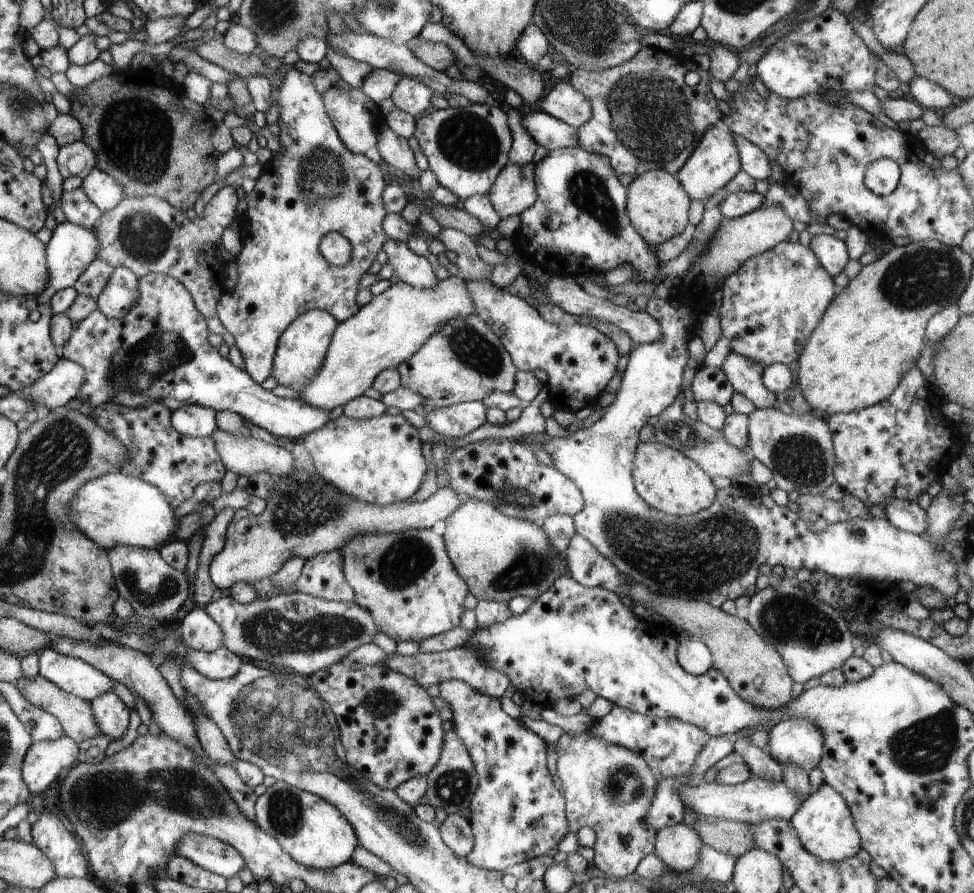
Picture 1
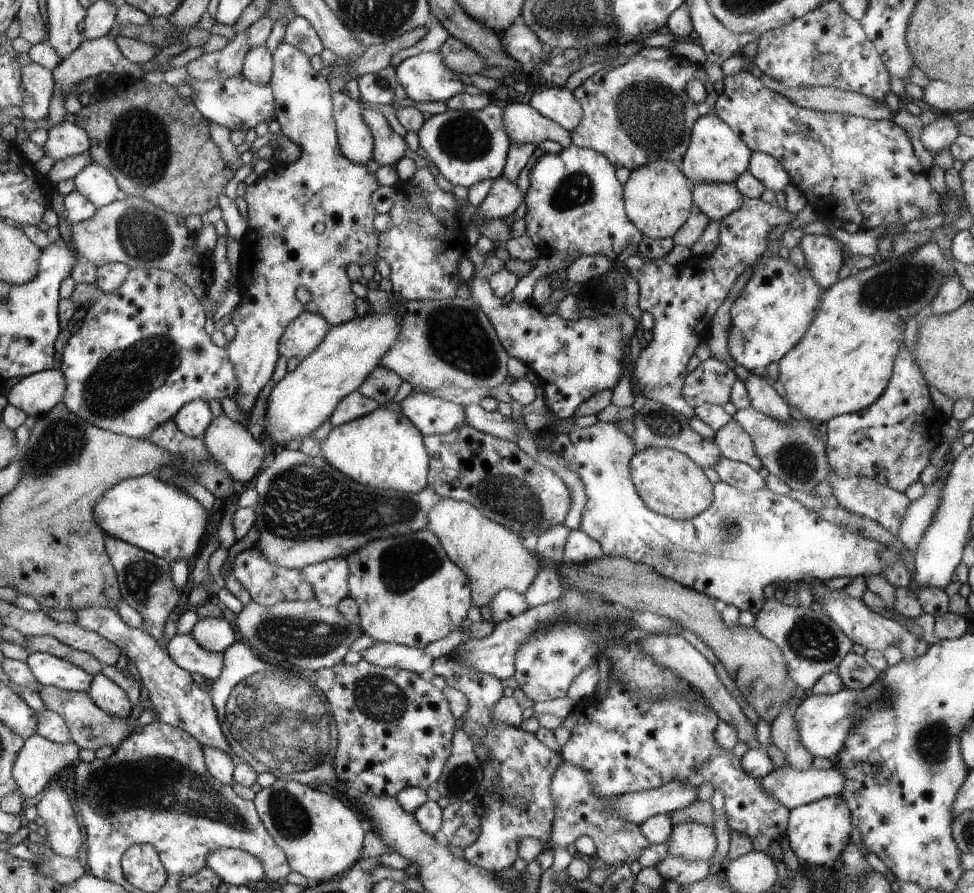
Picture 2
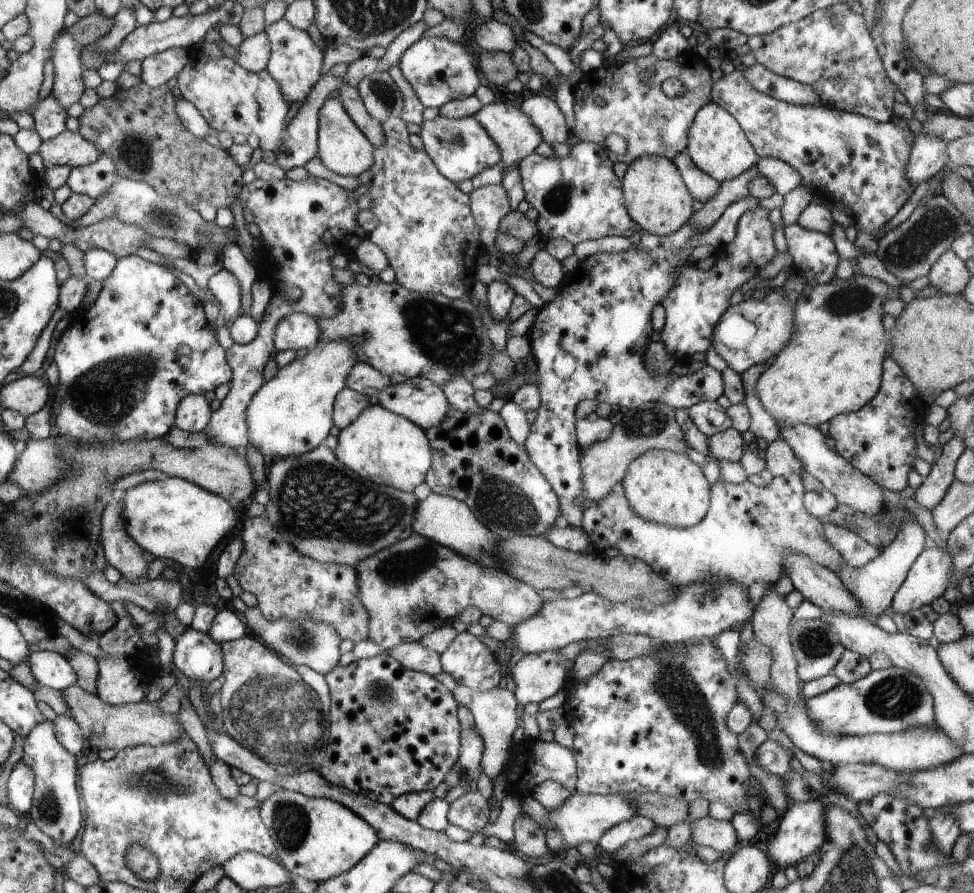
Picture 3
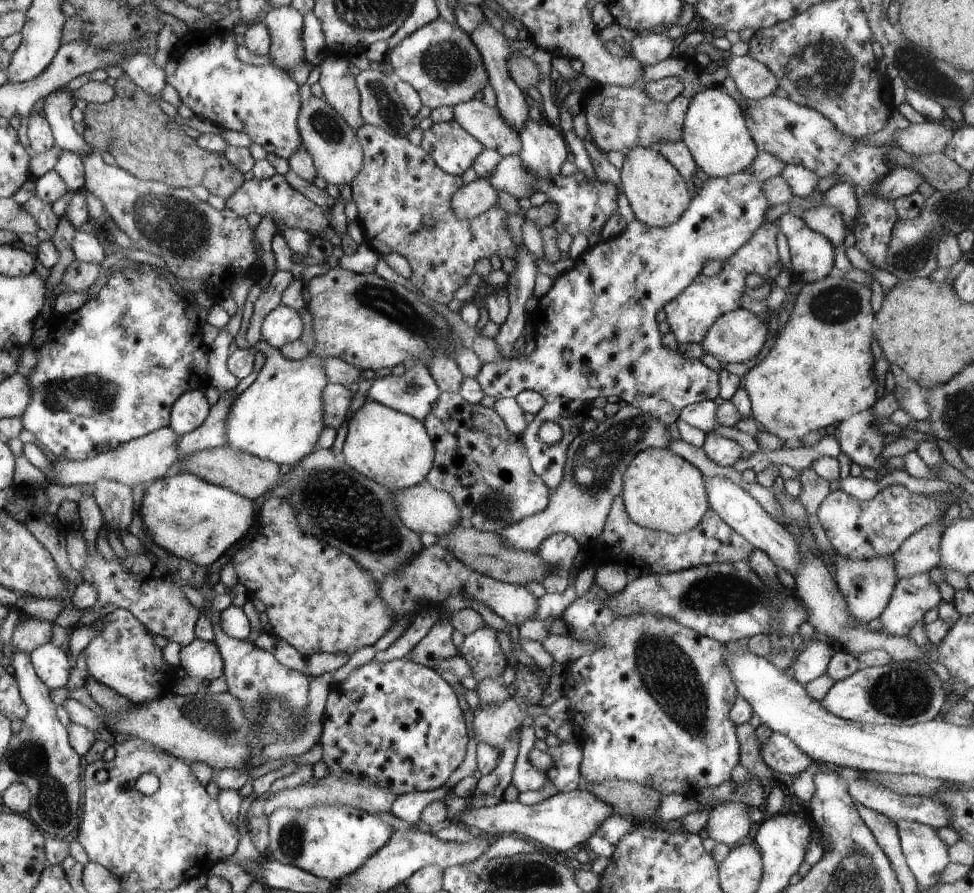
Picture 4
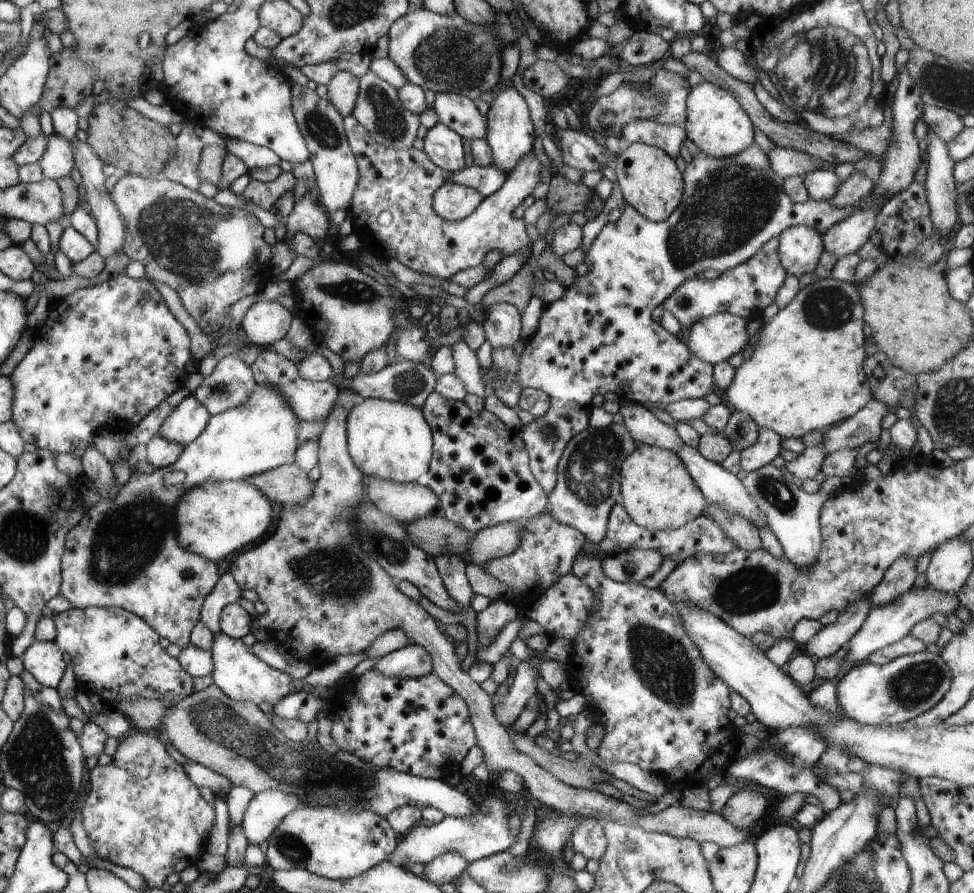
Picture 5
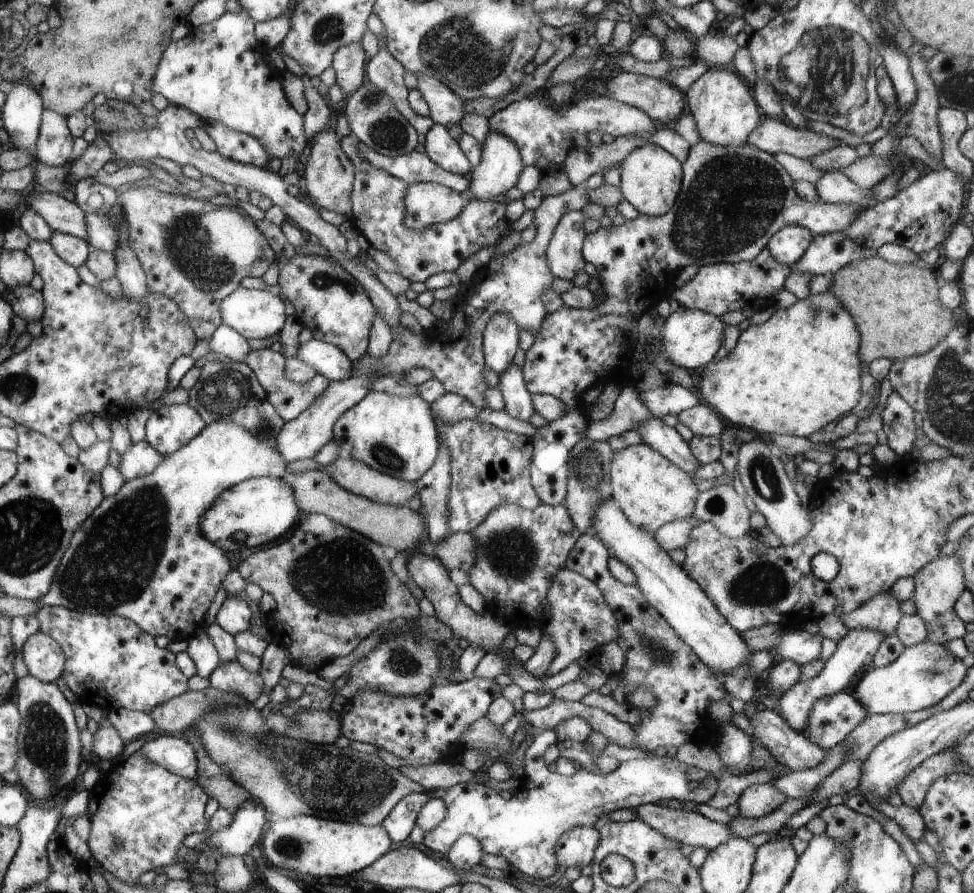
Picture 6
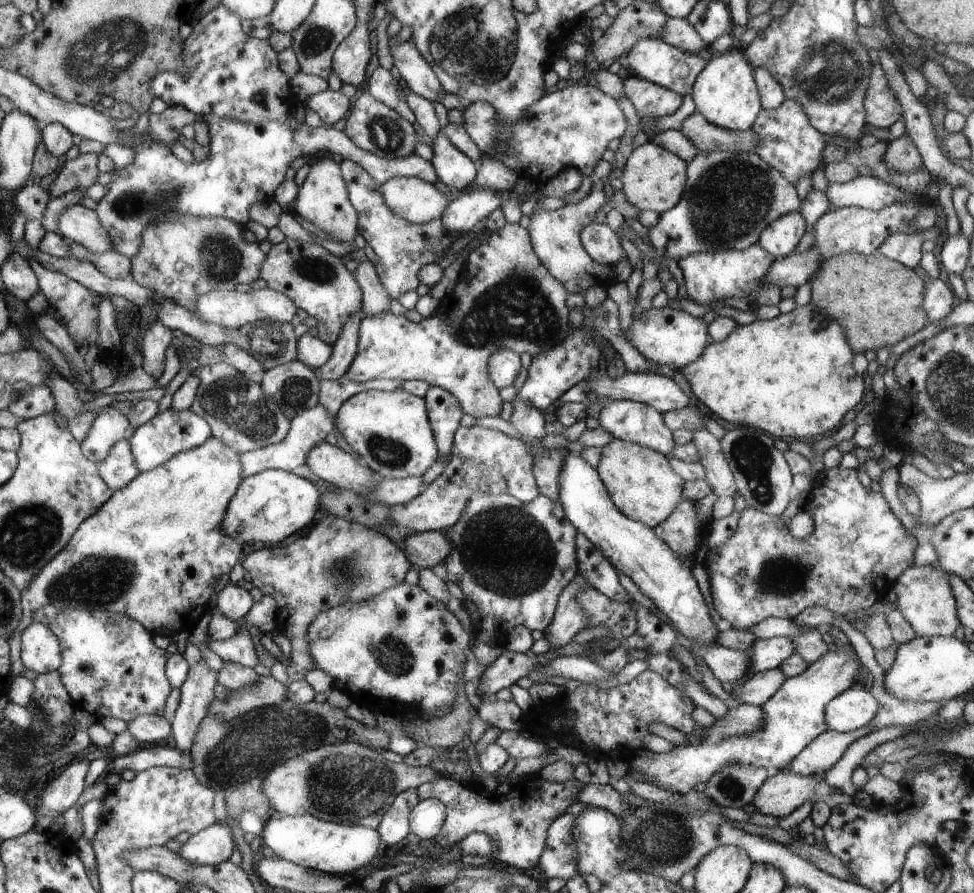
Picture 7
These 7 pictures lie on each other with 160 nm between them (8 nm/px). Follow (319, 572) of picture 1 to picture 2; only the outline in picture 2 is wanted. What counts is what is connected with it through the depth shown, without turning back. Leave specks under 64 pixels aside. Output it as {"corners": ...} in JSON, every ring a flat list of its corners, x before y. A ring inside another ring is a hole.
{"corners":[[346,558,328,559,305,566,301,571,308,583,312,584,316,598,323,605,337,606,341,600,350,596,350,585,347,581,350,565]]}

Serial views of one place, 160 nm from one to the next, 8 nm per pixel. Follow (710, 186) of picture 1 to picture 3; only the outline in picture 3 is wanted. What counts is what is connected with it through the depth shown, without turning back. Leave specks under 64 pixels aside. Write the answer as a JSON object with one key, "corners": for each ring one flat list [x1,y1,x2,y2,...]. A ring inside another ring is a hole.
{"corners":[[708,102,696,112,688,131,684,151,702,172,719,183,744,174,749,168,754,167,759,159,746,134,742,132,740,124,736,122,736,118,714,102]]}

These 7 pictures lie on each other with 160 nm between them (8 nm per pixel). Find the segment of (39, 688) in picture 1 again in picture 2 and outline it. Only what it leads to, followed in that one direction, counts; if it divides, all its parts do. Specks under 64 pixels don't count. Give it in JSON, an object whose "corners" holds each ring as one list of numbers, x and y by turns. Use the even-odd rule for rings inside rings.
{"corners":[[42,687,39,690,39,697,46,709,59,714,66,721,71,740,80,745,80,748,88,748,95,752,102,747,112,747,116,750,120,743,127,740,130,734,134,734,140,728,138,720,134,722,136,726,132,726,132,724,128,724,131,723,128,717,117,717,101,709,88,692]]}

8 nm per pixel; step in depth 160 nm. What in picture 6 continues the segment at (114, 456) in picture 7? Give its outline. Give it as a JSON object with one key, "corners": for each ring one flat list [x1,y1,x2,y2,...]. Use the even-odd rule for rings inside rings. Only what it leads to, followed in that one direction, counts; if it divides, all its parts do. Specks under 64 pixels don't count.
{"corners":[[146,440,132,443,130,450,121,456,118,470,125,478,125,482,149,475,167,456,161,455]]}

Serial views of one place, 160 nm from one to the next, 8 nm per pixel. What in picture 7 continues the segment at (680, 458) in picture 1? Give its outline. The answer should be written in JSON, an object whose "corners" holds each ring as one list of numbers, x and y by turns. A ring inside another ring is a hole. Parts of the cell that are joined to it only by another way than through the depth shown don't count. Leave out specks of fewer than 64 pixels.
{"corners":[[614,437,604,445,597,471,612,502,626,516,656,528,684,500,682,477,670,466,669,459,651,448]]}

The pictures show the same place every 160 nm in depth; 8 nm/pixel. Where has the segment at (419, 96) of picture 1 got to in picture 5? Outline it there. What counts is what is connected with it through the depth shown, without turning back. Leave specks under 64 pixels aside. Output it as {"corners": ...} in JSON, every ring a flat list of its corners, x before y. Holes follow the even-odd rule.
{"corners":[[410,7,407,14,396,20,387,34,389,36,388,58,400,68,408,83,421,86,424,90,432,90,435,94,456,93,472,100,478,99,482,92,488,92,497,86,502,76,503,48,512,41,517,42,514,32,517,26,514,26,513,18,508,18,497,10,495,13,497,26,485,27,472,24,458,14,444,16,428,9]]}

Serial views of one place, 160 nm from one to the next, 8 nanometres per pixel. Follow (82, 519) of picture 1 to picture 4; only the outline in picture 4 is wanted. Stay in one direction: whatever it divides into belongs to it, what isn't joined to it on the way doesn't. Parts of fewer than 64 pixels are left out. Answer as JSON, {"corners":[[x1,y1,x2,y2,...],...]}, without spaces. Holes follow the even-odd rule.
{"corners":[[190,473,165,477,146,484,139,511,151,539,170,556,207,567,228,548,236,546,256,524,252,500]]}

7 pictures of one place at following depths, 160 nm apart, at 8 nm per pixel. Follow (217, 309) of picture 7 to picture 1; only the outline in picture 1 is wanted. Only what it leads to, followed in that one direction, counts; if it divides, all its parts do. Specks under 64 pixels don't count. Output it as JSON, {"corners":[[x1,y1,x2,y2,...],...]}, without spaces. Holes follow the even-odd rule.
{"corners":[[312,309,300,315,286,328,279,340,272,378,280,386,288,386,300,395,312,377,315,377,323,367,324,359,327,358,328,347,331,346,332,337,339,324,340,322,336,320,336,317,327,310]]}

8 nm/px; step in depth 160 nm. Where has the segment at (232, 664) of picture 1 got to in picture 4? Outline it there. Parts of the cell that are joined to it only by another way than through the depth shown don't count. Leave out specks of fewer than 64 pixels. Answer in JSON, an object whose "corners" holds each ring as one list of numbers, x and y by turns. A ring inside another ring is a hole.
{"corners":[[195,637,192,643,182,647,179,654,179,661,179,668,182,674,193,677,204,685,213,678,218,678,218,676,222,676,223,674,223,658,214,641,206,642]]}

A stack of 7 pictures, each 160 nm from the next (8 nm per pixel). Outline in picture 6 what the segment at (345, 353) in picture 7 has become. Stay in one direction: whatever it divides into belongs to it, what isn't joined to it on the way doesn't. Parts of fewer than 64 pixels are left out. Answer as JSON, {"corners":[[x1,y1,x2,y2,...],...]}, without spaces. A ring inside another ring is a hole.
{"corners":[[275,347,253,350,246,357,245,363,254,371,258,382,262,385,267,399,275,406,277,413,286,421,295,419,301,412,304,412,324,392,330,381,322,375,316,375,309,383,295,383,286,378,284,356]]}

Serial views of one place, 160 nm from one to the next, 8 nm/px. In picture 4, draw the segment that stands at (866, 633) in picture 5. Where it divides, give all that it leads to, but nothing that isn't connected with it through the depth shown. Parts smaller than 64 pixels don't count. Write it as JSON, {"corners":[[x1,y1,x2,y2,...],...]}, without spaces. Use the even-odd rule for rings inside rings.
{"corners":[[930,571,902,577,896,583,890,602,879,616,882,629,893,635,908,635,909,628,920,619,923,620,924,614,942,601]]}

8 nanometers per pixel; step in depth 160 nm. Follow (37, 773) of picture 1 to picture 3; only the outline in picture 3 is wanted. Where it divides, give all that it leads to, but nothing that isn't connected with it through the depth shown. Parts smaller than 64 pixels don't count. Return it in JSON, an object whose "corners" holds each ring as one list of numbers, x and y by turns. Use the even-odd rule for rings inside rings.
{"corners":[[22,759,8,776,8,807,20,814,27,814,34,806,35,772]]}

